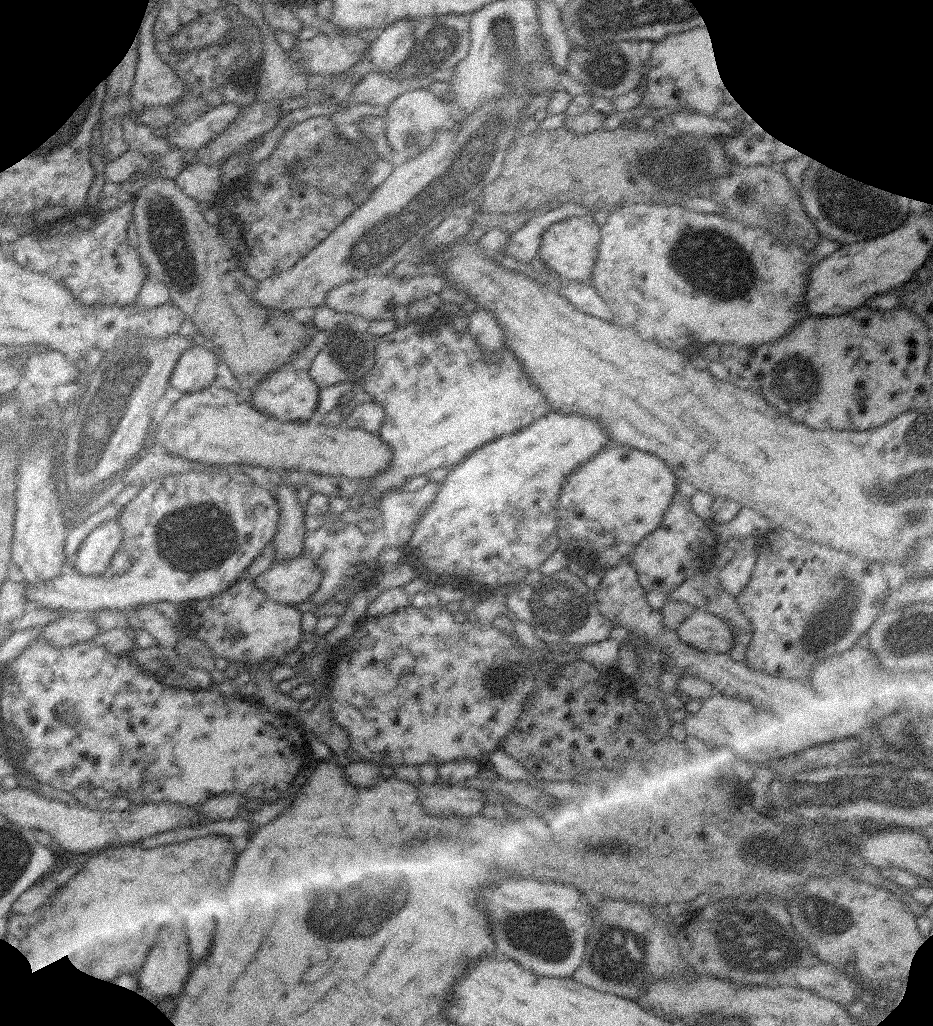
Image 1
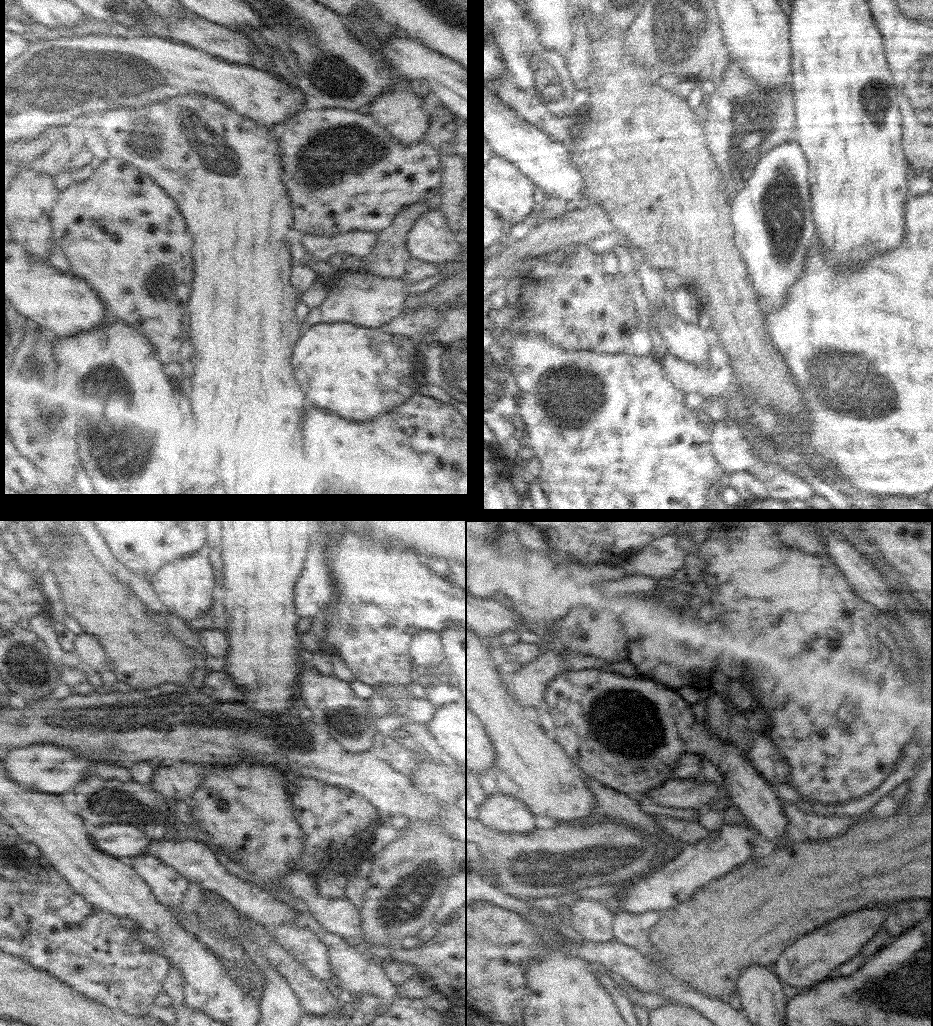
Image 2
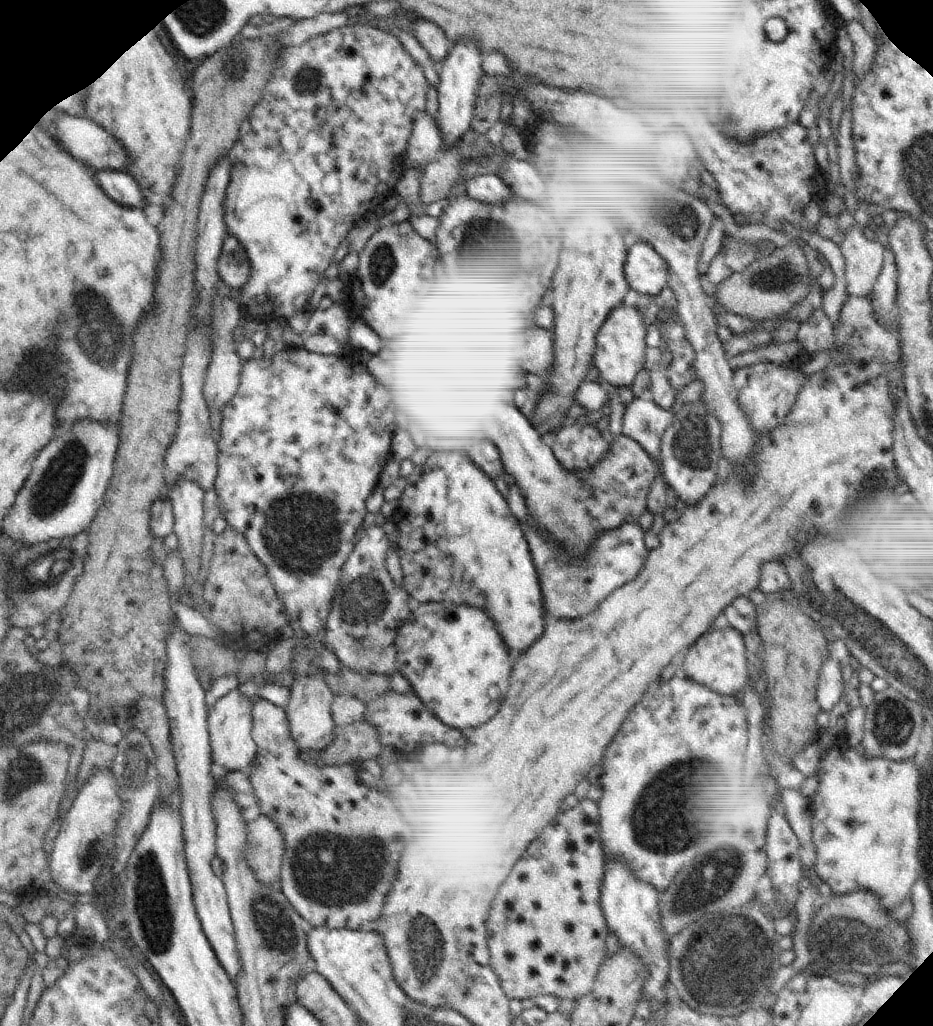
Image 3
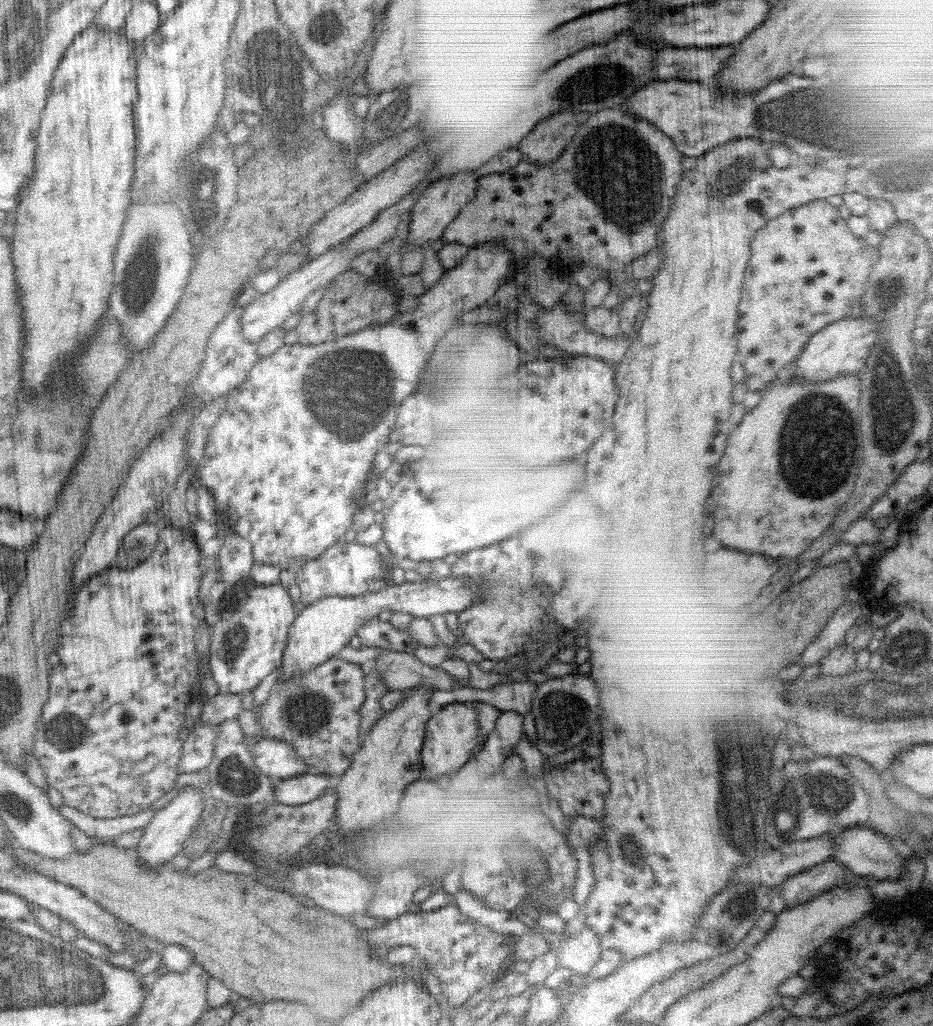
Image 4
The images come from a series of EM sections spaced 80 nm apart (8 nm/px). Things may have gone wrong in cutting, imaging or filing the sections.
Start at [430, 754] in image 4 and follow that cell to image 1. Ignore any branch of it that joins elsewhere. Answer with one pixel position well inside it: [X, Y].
[292, 396]

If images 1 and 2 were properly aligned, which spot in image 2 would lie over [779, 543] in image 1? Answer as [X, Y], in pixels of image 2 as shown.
[313, 220]

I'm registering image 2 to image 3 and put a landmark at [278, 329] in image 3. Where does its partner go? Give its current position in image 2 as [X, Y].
[702, 529]

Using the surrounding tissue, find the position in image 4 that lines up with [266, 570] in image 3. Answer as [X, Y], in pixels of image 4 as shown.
[350, 338]

